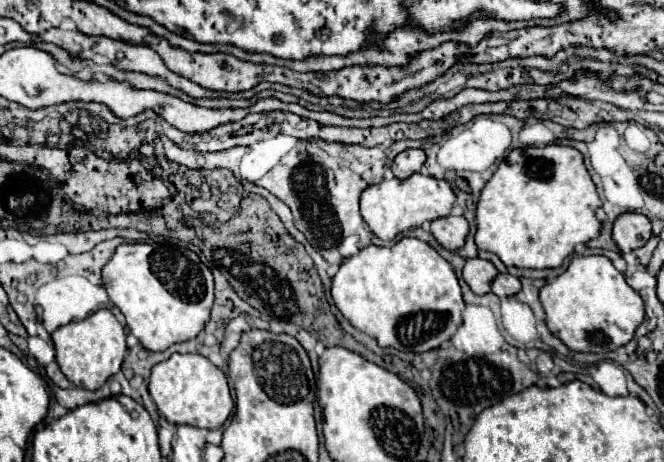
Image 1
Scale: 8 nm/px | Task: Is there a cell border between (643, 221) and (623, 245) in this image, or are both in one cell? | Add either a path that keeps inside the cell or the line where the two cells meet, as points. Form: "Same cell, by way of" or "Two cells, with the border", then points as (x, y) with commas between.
Same cell, by way of (628, 222)

